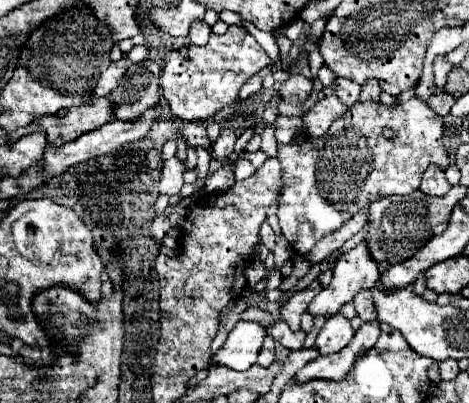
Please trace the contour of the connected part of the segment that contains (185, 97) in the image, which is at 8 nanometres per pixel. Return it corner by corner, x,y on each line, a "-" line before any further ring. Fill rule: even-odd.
230,26
224,36
210,34
208,44
202,48
188,44
186,58
182,58
178,52
170,52
162,68
160,86
164,98
170,102
170,108
177,117
187,121
210,120
220,108
232,106
242,84
264,66
272,66
272,62
262,46
242,26
-
198,106
202,108
200,112
196,110

